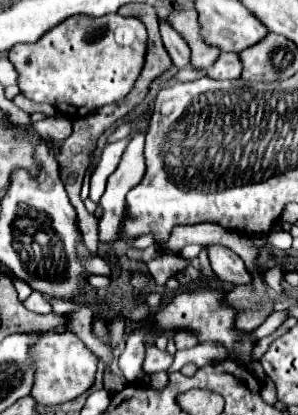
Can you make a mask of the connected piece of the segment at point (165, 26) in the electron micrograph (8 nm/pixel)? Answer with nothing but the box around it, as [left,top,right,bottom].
[159,16,191,68]

